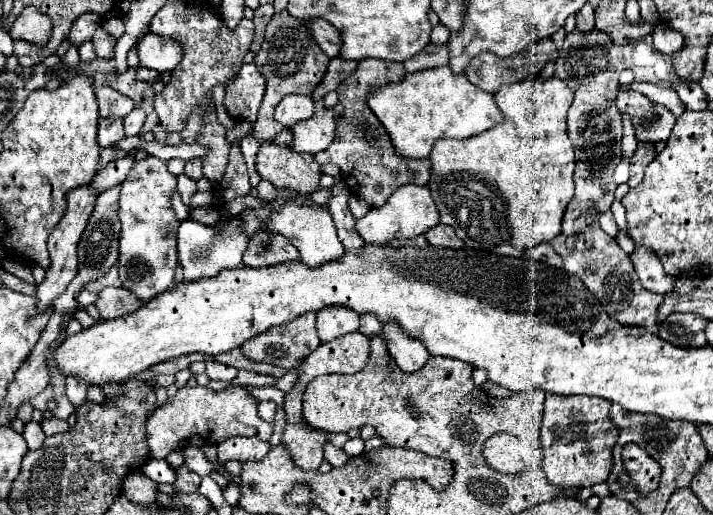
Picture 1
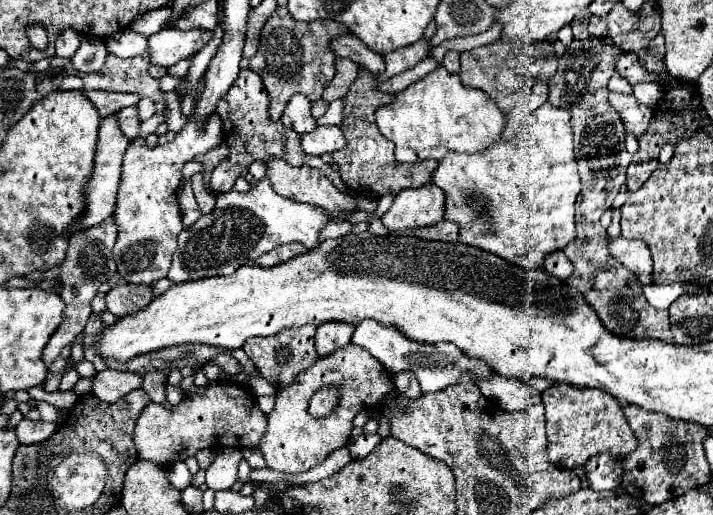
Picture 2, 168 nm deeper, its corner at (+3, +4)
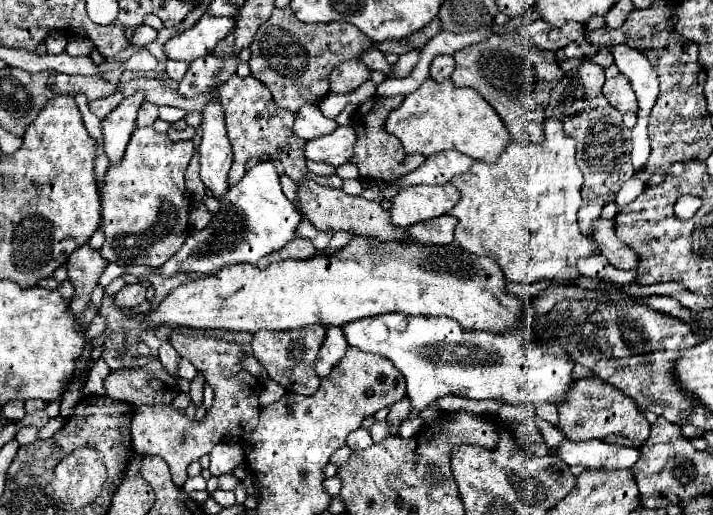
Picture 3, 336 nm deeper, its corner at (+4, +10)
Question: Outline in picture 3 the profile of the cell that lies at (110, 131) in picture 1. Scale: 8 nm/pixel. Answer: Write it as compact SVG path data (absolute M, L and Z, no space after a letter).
M143 102L137 112L135 126L151 126L155 120L157 120L157 106L151 102Z

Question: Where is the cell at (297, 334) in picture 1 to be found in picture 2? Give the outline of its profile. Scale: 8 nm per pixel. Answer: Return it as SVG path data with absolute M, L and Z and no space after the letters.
M302 326L302 328L288 328L282 330L280 334L274 334L272 338L250 338L244 344L244 352L250 356L250 360L256 364L258 372L272 384L274 388L278 386L290 386L296 382L296 376L308 370L318 360L316 348L314 348L314 326Z

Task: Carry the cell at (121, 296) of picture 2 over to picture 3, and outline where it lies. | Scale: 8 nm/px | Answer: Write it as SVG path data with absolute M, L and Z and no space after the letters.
M137 282L137 284L127 284L125 288L121 288L115 296L113 302L117 308L135 308L145 300L145 284Z

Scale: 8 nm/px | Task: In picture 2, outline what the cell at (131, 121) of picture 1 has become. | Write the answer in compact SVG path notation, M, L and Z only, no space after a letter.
M142 98L140 104L138 104L138 118L140 118L140 120L146 120L146 118L154 116L154 112L156 112L154 106L156 106L156 104L150 102L150 98Z

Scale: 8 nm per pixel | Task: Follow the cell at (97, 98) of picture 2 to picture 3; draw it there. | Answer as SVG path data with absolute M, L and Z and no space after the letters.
M115 92L115 94L111 94L111 96L105 96L105 98L97 98L97 100L91 100L89 102L89 110L97 116L97 118L105 118L121 100L123 100L125 96L123 96L123 92Z

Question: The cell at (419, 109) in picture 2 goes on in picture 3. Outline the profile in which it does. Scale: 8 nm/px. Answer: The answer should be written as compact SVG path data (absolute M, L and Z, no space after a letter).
M427 78L415 92L407 94L403 104L389 112L387 132L403 142L407 154L431 156L441 150L459 150L481 162L495 162L511 142L499 114L473 88L459 88L449 78L435 82Z

